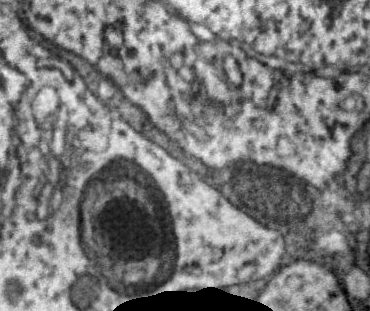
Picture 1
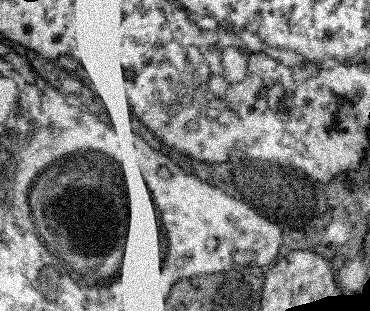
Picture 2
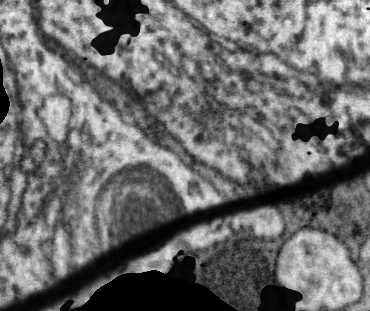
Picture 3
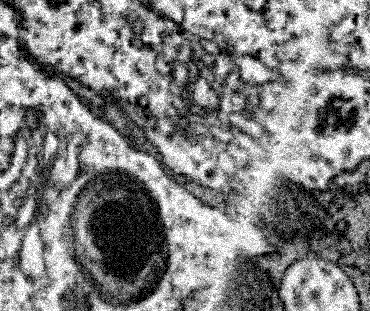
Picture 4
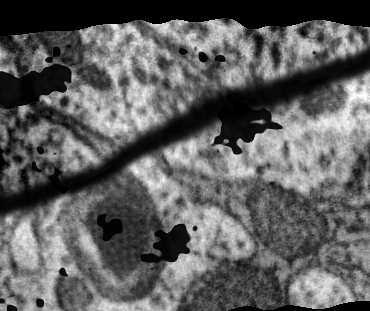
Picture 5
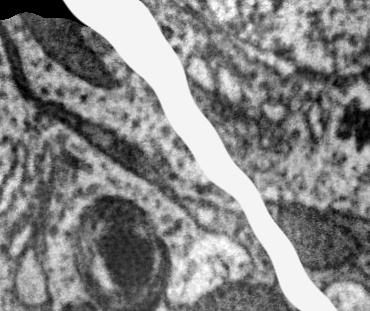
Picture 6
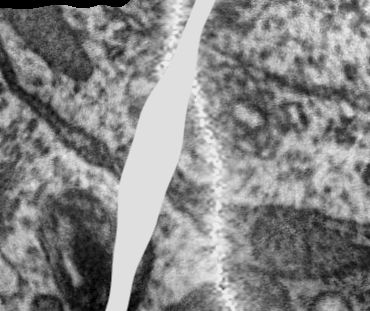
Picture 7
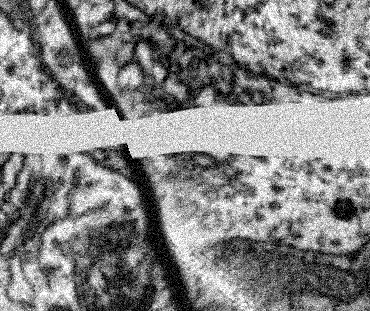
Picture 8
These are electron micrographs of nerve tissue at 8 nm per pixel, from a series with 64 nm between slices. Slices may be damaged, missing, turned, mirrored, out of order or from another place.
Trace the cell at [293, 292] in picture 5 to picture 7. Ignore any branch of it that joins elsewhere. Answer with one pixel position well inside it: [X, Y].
[331, 310]

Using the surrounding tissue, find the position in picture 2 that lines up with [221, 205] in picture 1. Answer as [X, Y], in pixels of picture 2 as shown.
[215, 194]

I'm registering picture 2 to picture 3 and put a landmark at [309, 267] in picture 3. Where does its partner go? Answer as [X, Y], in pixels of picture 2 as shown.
[298, 288]

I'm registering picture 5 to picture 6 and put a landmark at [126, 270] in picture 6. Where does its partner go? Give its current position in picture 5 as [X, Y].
[115, 249]

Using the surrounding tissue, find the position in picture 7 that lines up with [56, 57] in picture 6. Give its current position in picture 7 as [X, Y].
[36, 44]

